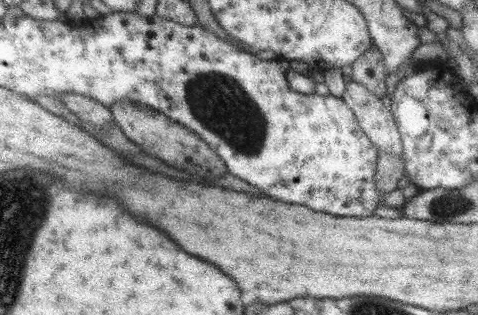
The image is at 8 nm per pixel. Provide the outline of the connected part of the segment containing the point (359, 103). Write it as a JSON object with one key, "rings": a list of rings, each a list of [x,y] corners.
{"rings":[[[347,82],[340,97],[353,112],[365,137],[373,143],[377,151],[401,158],[402,141],[390,109],[383,106],[381,99],[366,87]]]}

